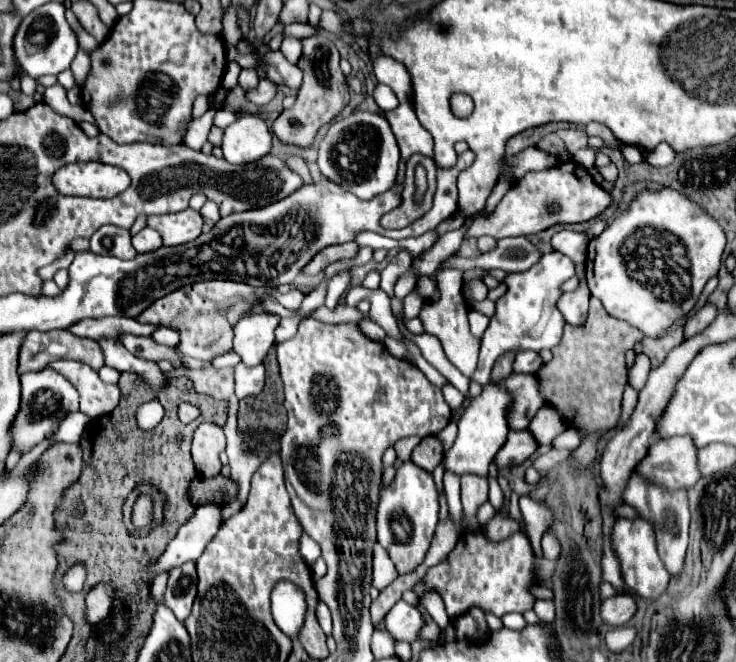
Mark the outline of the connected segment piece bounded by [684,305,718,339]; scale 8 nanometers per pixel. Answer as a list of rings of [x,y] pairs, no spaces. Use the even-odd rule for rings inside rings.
[[[704,305],[700,311],[696,311],[694,317],[690,317],[686,323],[684,323],[684,339],[696,335],[696,333],[702,333],[716,317],[718,309],[714,305]]]

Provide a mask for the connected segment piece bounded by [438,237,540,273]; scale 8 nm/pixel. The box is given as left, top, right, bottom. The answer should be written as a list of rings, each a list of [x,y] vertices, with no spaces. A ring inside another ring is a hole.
[[[508,237],[508,239],[500,239],[494,251],[482,253],[476,259],[451,255],[440,264],[438,269],[450,267],[467,271],[480,267],[486,271],[504,269],[508,273],[516,273],[516,271],[530,269],[538,259],[540,259],[540,251],[526,237]]]

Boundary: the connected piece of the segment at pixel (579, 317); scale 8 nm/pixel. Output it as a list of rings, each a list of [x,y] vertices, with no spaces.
[[[580,279],[578,289],[572,293],[564,293],[560,301],[556,301],[556,307],[564,315],[566,323],[584,325],[588,315],[588,299],[590,299],[590,291],[586,287],[586,279]]]

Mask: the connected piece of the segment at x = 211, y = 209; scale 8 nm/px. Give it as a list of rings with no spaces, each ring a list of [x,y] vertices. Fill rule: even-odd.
[[[206,201],[206,203],[204,203],[204,207],[200,209],[200,215],[216,223],[216,221],[220,219],[220,211],[218,211],[218,205],[216,205],[214,201]]]

